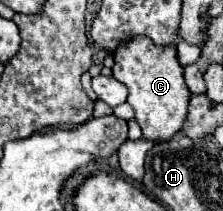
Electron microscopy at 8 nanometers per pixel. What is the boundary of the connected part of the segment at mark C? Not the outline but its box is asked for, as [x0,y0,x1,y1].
[112,36,192,142]

